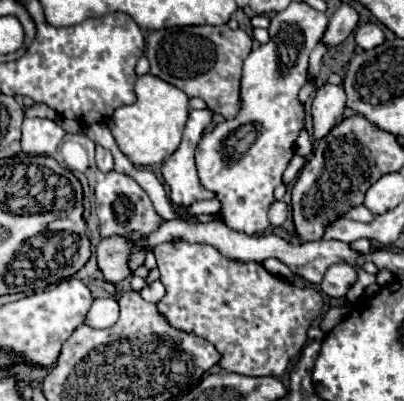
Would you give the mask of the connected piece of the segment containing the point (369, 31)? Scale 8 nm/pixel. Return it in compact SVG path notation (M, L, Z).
M368 22L368 24L358 26L358 30L356 30L356 44L358 44L360 48L370 50L370 48L380 46L382 42L384 42L384 32L382 32L376 24Z

